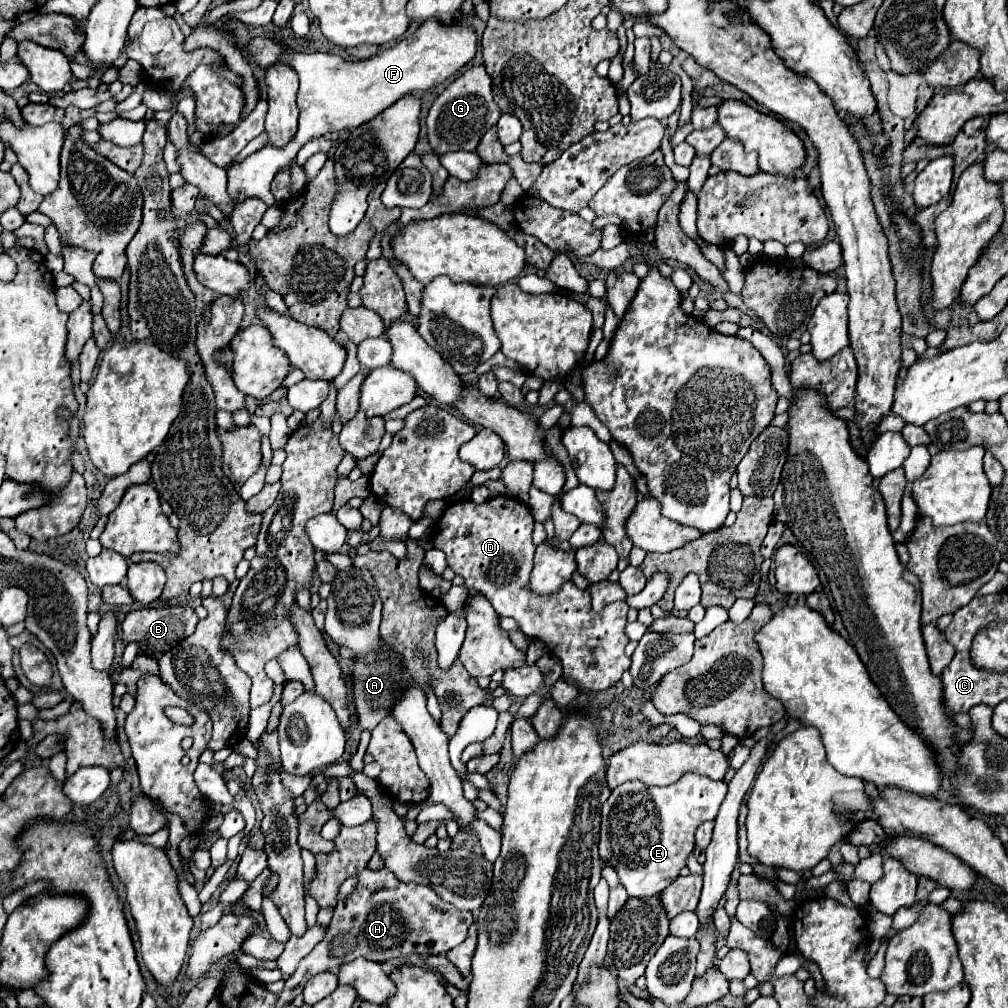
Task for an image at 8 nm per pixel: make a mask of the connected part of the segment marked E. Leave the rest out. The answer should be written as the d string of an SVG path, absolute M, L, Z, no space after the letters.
M691 772L663 788L645 786L641 782L617 786L601 810L601 862L615 868L619 882L631 898L643 900L659 894L673 884L687 866L687 858L695 850L695 830L703 822L715 820L725 794L727 784L723 780L715 782Z

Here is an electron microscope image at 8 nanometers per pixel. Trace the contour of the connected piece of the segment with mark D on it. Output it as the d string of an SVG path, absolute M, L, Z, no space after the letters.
M493 496L483 504L475 504L467 498L453 502L441 514L431 542L445 552L447 564L465 578L469 590L481 592L499 616L511 616L521 632L549 646L563 666L563 676L573 680L579 692L607 690L621 680L621 674L631 664L623 652L629 642L625 636L629 606L621 600L601 612L593 612L589 592L579 590L571 580L555 596L533 596L527 586L535 552L531 532L533 516L523 502L509 496Z

